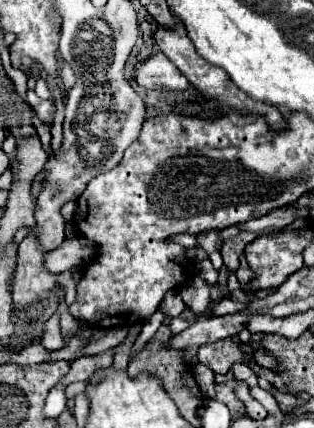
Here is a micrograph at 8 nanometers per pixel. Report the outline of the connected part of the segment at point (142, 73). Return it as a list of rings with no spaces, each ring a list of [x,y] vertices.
[[[155,53],[151,55],[137,71],[135,79],[145,89],[173,89],[173,91],[185,91],[189,89],[189,83],[185,75],[163,55]]]

